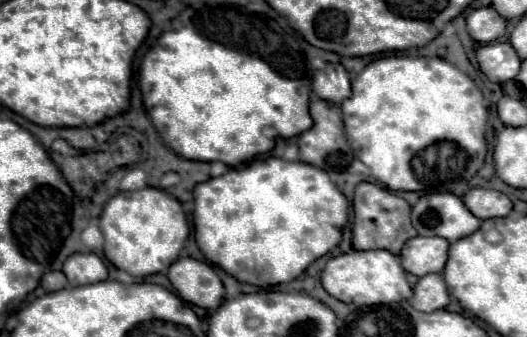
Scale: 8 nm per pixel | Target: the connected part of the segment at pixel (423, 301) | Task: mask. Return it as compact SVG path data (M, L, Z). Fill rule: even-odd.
M429 273L419 277L413 289L415 289L415 301L411 297L411 305L419 311L431 313L435 309L445 309L449 303L449 293L439 273Z

